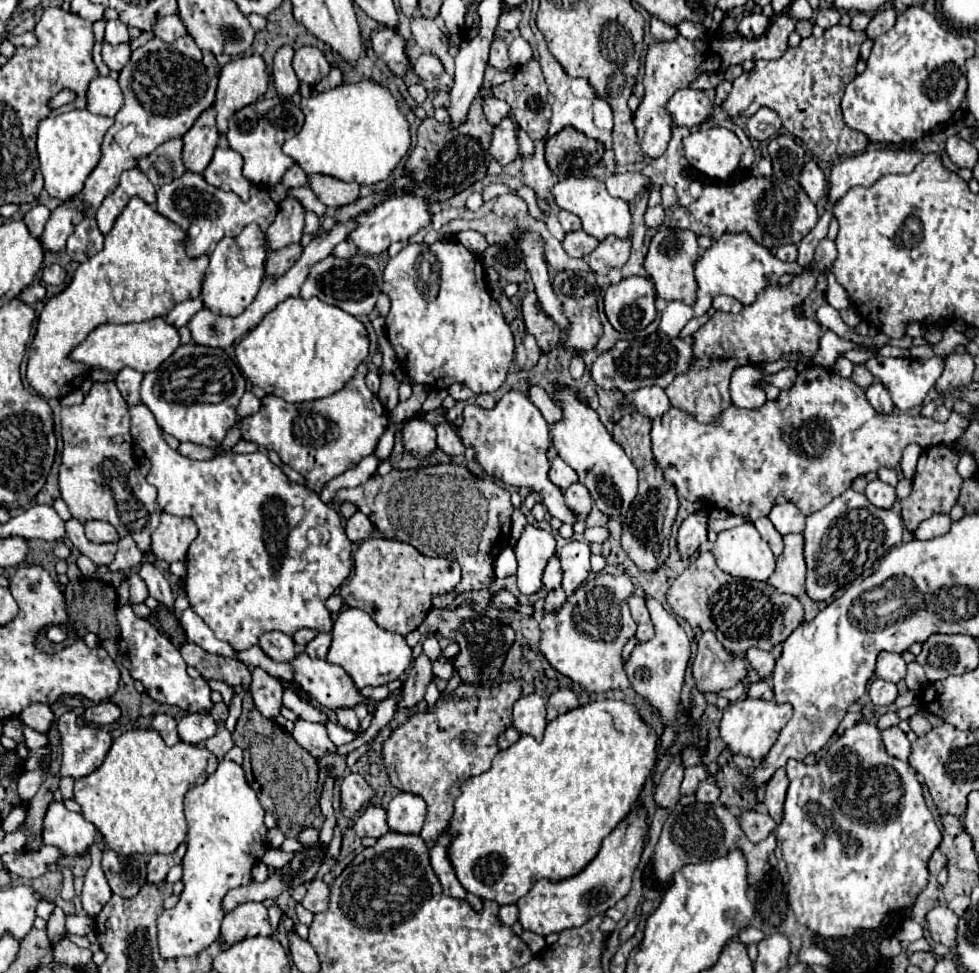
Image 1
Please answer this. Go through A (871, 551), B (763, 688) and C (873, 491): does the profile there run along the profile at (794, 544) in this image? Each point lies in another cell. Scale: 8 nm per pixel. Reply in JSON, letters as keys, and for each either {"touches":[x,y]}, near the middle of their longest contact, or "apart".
{"A":{"touches":[804,561]},"B":"apart","C":"apart"}

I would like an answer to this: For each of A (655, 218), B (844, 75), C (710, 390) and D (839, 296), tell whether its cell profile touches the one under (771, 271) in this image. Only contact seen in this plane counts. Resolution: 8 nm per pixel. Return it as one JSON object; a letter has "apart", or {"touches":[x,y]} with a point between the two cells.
{"A":"apart","B":"apart","C":{"touches":[759,294]},"D":"apart"}

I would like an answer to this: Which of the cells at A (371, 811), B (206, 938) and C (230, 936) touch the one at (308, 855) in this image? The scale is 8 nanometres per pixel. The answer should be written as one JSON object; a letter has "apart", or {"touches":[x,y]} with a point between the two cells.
{"A":"apart","B":{"touches":[227,892]},"C":{"touches":[242,903]}}

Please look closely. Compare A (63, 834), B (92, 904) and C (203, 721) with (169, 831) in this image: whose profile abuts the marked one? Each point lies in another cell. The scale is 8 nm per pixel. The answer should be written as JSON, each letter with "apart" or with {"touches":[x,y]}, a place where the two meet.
{"A":{"touches":[90,822]},"B":{"touches":[104,839]},"C":{"touches":[191,742]}}

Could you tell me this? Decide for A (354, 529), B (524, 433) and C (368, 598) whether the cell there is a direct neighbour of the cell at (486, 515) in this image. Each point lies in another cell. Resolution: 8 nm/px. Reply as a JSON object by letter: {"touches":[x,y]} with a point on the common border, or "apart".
{"A":{"touches":[367,516]},"B":{"touches":[498,481]},"C":{"touches":[432,555]}}

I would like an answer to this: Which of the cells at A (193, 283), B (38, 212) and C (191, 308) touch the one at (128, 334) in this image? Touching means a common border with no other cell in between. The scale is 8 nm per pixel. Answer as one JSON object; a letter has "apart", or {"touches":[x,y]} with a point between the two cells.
{"A":{"touches":[103,324]},"B":"apart","C":{"touches":[170,324]}}

